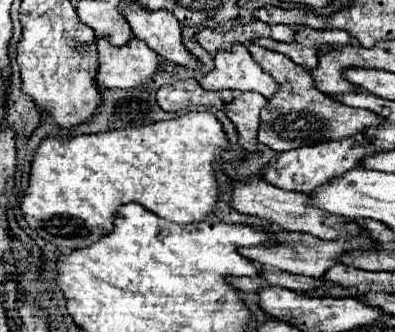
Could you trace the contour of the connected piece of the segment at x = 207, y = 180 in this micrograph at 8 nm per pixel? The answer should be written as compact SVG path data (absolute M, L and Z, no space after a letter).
M187 112L181 114L179 118L173 120L163 120L163 122L151 122L147 126L139 126L139 128L119 128L119 130L107 130L107 132L99 132L99 134L79 134L73 138L43 138L41 144L35 150L35 156L31 160L31 176L29 176L29 188L25 190L25 196L21 200L21 214L25 218L25 222L29 224L31 230L35 230L35 234L51 244L55 244L59 248L59 252L69 254L75 248L83 248L89 246L93 242L97 242L101 236L109 234L113 230L113 216L117 212L119 206L127 204L127 202L137 202L141 206L145 206L149 212L171 220L171 222L179 222L179 224L189 224L189 222L201 222L205 220L205 216L213 210L217 198L219 198L219 190L217 190L217 182L213 176L213 160L227 148L227 136L223 132L223 126L219 124L219 120L215 118L215 114L211 112Z

